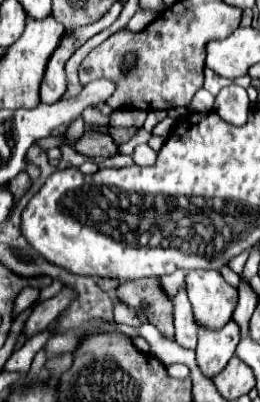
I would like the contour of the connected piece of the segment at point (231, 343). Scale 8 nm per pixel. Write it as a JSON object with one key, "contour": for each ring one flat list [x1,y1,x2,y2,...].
{"contour":[[230,319,220,329,200,327,196,361,202,373,208,377,214,377,220,369,224,369,230,357,234,355,238,343,240,343,240,327,234,319]]}

